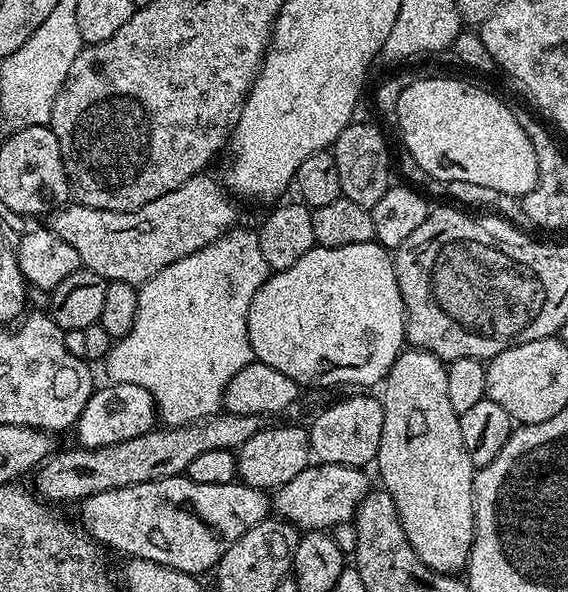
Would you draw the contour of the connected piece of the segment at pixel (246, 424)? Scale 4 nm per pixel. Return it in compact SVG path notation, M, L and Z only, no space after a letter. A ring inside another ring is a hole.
M221 412L204 419L203 422L171 428L154 428L142 436L134 436L134 440L122 440L118 444L99 446L96 450L57 449L49 454L35 471L34 490L41 499L52 504L72 501L75 503L77 500L94 497L96 493L110 489L126 488L128 485L142 484L143 481L183 475L194 456L202 456L202 452L215 450L235 452L261 428L262 422L257 416Z

